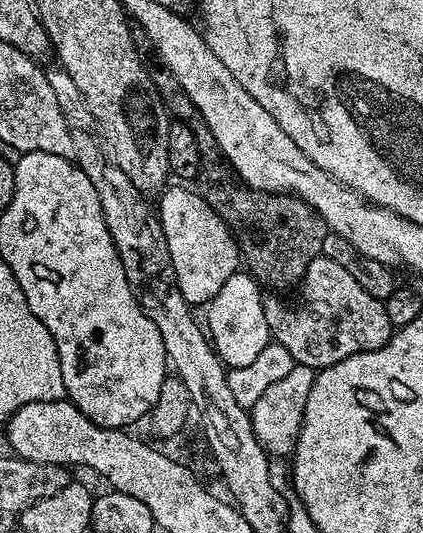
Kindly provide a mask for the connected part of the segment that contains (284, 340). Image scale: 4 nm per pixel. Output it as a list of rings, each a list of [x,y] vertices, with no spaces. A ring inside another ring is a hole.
[[[319,257],[308,264],[300,283],[302,290],[302,303],[299,306],[289,306],[286,302],[281,302],[281,297],[270,296],[264,301],[264,316],[268,320],[268,328],[273,341],[280,343],[299,366],[310,366],[315,372],[322,370],[326,366],[336,364],[340,360],[348,360],[348,356],[368,352],[369,350],[379,350],[387,340],[390,339],[392,327],[388,320],[383,299],[372,296],[356,284],[356,280],[336,260],[328,260]]]

